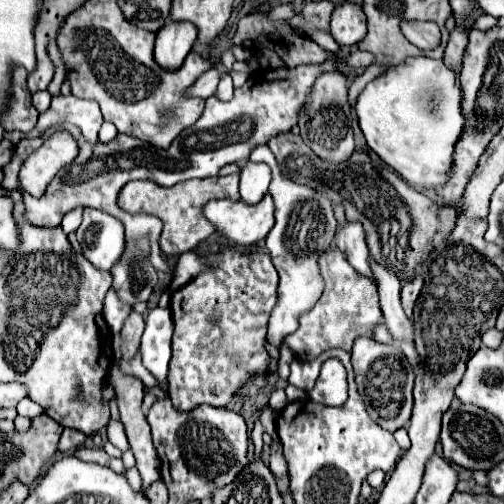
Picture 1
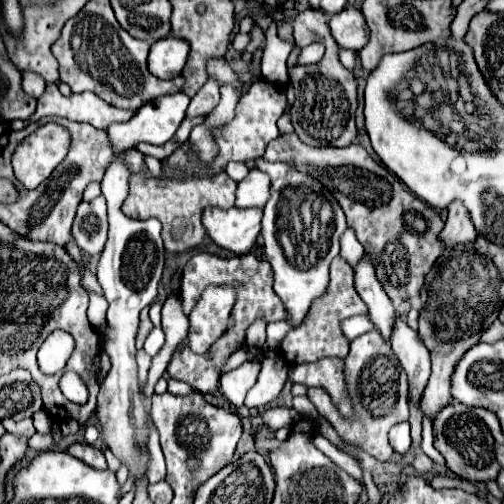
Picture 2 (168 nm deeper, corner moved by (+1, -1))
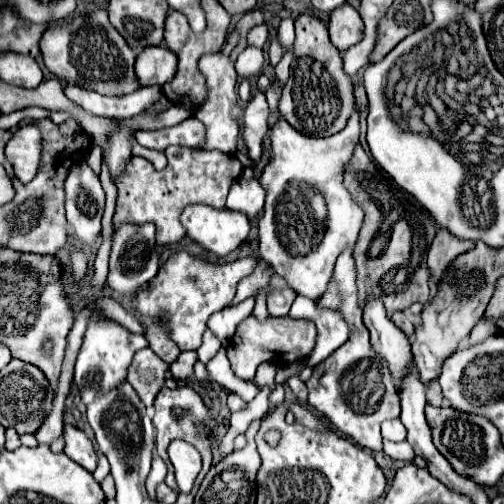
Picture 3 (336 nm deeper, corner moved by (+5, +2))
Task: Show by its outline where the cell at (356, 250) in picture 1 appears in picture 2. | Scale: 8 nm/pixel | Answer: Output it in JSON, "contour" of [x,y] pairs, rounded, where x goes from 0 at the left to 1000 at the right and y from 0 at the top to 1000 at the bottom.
{"contour":[[[722,502],[714,522],[702,530],[702,569],[718,597],[730,605],[730,629],[746,645],[746,653],[758,661],[758,669],[770,677],[778,661],[778,633],[782,633],[782,609],[762,573],[754,569],[754,558],[746,554],[746,542],[738,538],[738,522],[730,522],[730,506]]]}

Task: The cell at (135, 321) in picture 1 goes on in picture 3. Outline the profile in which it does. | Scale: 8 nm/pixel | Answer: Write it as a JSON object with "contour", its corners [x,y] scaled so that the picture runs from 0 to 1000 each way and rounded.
{"contour":[[[306,905],[302,937],[294,940],[294,952],[290,952],[290,972],[302,992],[310,992],[310,964],[325,956],[325,944],[329,944],[329,921],[317,913],[317,905]]]}

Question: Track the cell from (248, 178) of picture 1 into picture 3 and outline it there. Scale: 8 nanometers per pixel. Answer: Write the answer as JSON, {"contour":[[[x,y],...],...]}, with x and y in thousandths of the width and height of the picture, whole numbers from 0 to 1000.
{"contour":[[[476,353],[456,373],[448,413],[464,417],[464,421],[480,421],[496,437],[508,433],[524,413],[524,373],[516,369],[516,361],[508,353],[500,353],[500,357]]]}

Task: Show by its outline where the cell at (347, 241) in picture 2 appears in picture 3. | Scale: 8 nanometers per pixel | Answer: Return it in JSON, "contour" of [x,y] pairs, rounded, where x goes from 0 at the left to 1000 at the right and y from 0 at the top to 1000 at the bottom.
{"contour":[[[683,496],[667,520],[663,548],[671,571],[675,571],[675,611],[671,619],[683,627],[694,667],[690,675],[651,706],[651,714],[635,718],[623,730],[619,750],[607,758],[611,766],[611,798],[615,806],[647,825],[683,865],[698,869],[706,881],[730,893],[758,893],[758,865],[754,865],[754,841],[774,829],[794,825],[794,790],[782,774],[774,734],[762,710],[754,710],[738,687],[734,687],[734,663],[718,639],[718,611],[710,607],[706,591],[706,536],[702,536],[702,512],[698,496]]]}

